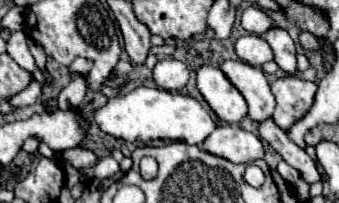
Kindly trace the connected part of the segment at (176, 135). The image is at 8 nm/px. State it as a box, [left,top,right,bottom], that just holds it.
[92,86,216,146]

